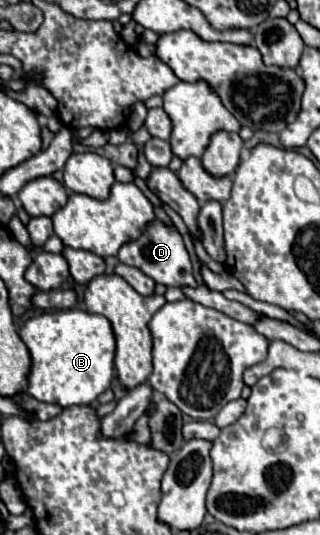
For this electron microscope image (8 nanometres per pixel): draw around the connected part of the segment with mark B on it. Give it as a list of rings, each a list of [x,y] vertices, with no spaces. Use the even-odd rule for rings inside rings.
[[[83,309],[47,311],[31,317],[19,329],[19,337],[31,355],[27,393],[35,399],[61,407],[91,405],[109,389],[115,373],[115,335],[107,317]]]

